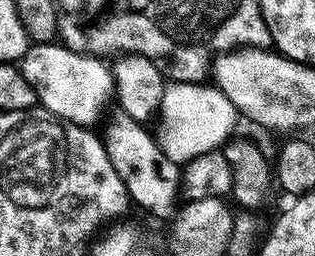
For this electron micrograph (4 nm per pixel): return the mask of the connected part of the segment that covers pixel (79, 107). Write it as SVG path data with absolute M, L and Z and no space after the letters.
M34 43L19 61L25 80L34 88L40 107L64 122L94 127L107 105L116 97L113 70L104 59L79 54L62 43Z

